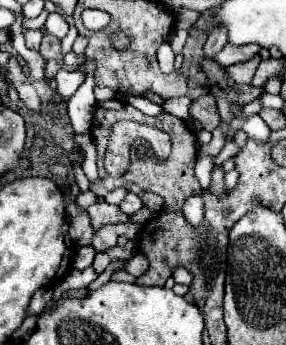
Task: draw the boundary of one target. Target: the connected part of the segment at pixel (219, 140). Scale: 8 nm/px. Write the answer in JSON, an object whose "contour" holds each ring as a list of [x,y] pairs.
{"contour":[[[218,126],[212,131],[211,141],[206,145],[200,145],[199,151],[202,151],[206,154],[210,154],[213,156],[217,156],[224,147],[225,143],[226,138],[222,132],[221,127]]]}

